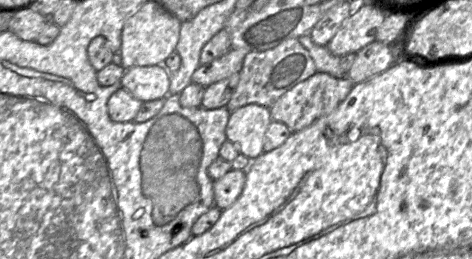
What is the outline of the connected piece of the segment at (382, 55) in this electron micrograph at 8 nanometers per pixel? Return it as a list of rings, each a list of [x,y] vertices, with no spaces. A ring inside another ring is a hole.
[[[376,40],[356,53],[347,77],[353,84],[360,83],[386,71],[392,65],[393,58],[388,44]]]

